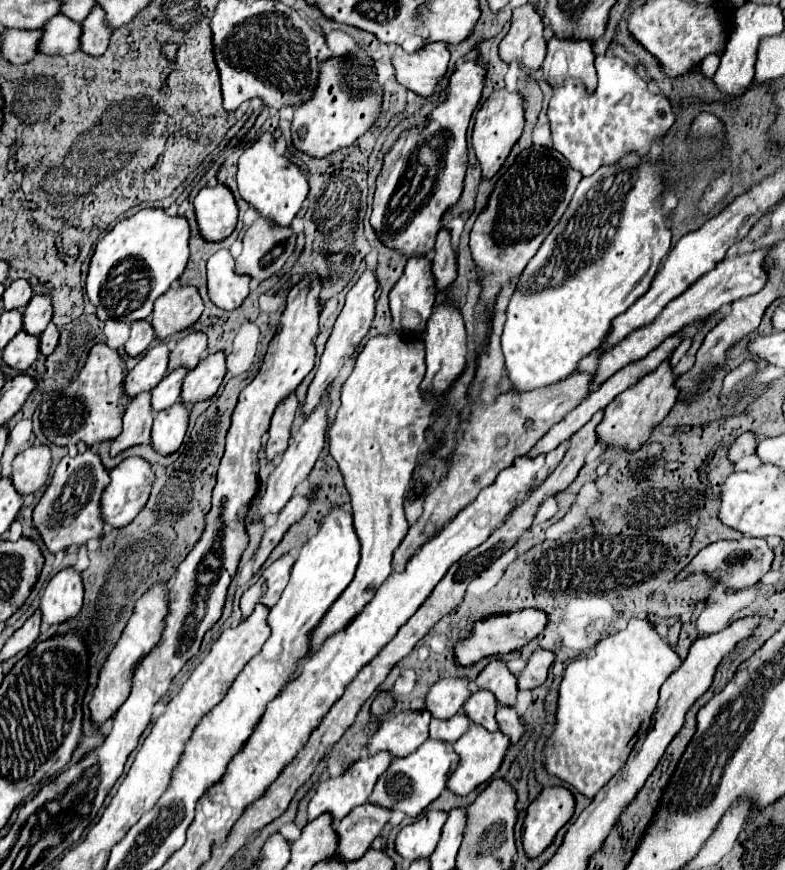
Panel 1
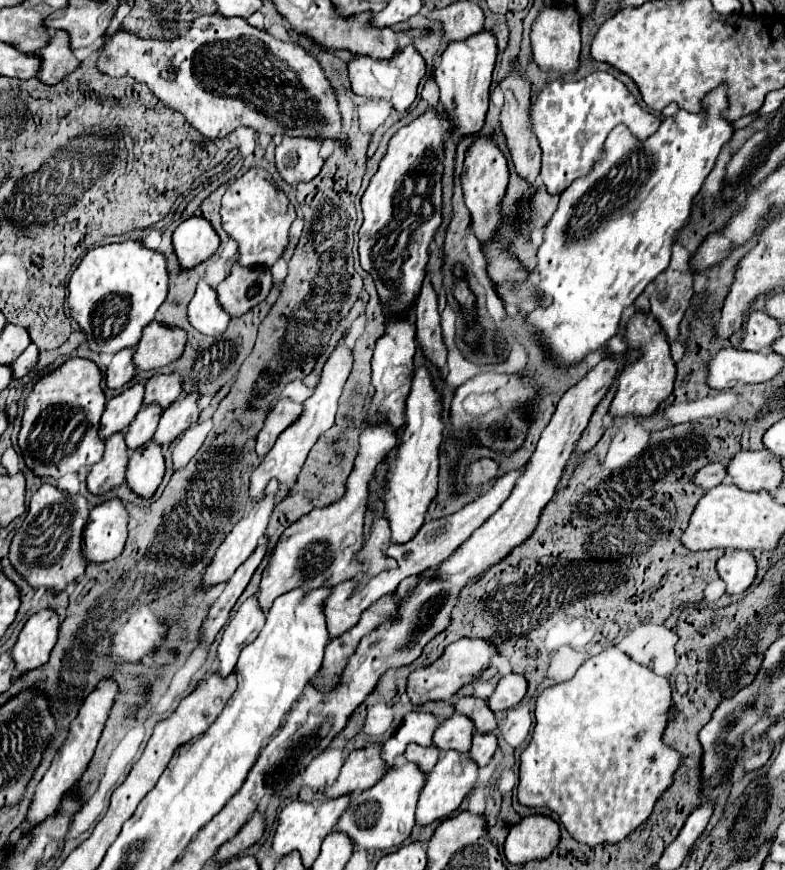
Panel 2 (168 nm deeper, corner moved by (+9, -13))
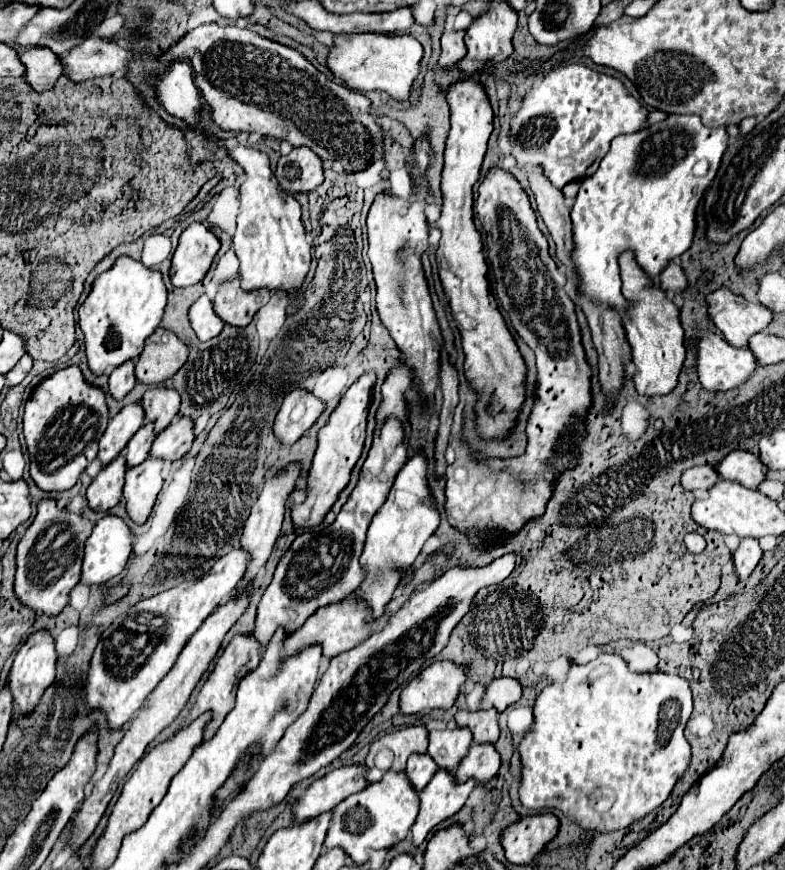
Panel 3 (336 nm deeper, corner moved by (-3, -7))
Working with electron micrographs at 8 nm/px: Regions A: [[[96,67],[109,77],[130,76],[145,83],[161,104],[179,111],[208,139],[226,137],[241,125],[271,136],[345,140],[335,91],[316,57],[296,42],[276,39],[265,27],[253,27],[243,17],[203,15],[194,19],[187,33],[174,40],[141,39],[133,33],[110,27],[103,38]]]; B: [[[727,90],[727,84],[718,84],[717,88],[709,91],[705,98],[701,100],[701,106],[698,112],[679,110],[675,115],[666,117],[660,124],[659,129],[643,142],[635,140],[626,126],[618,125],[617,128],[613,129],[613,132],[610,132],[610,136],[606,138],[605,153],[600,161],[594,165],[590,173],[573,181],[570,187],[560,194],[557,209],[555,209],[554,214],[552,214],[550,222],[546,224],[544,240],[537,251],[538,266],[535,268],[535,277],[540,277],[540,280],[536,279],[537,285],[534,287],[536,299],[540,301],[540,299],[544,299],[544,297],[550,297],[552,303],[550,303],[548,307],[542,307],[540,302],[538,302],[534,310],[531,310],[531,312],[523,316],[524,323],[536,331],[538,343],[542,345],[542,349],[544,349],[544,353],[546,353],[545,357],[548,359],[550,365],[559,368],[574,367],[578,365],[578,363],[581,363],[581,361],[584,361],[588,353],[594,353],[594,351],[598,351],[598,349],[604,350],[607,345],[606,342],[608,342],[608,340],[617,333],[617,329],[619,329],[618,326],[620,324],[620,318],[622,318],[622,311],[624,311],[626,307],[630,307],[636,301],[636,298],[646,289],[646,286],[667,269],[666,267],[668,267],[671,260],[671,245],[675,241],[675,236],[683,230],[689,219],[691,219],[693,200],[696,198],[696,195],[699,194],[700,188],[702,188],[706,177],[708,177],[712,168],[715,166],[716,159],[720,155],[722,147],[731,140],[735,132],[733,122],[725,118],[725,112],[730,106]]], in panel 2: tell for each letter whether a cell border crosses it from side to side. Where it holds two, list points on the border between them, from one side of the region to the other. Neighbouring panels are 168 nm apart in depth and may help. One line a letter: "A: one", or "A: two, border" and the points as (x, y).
A: one
B: one

